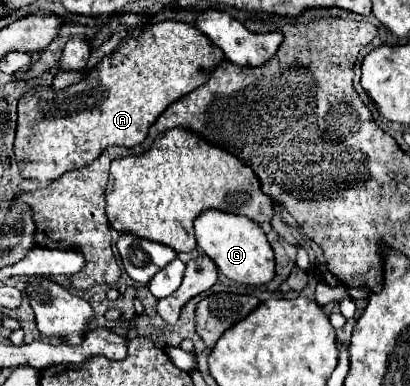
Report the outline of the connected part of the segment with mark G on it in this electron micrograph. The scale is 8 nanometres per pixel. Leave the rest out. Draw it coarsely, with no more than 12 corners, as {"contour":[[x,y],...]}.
{"contour":[[208,209],[198,249],[228,279],[262,285],[274,251],[256,221]]}

